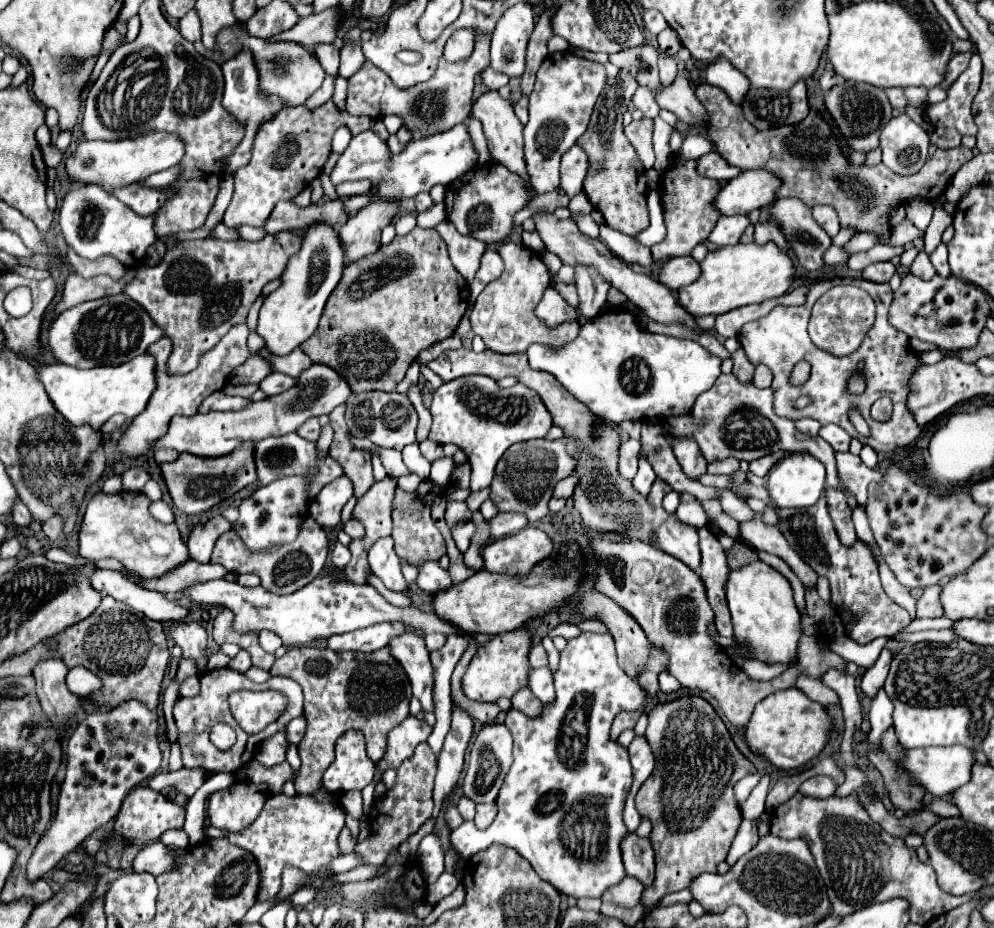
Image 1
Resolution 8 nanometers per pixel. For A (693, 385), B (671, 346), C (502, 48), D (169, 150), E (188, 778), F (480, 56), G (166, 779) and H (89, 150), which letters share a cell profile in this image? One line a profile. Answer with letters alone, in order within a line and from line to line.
A B
C
D H
E G
F

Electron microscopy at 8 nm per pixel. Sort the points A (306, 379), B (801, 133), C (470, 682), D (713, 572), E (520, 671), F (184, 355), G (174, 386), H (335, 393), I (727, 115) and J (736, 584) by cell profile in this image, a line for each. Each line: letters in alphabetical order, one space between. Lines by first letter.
A H
B I
C E
D
F
G
J

